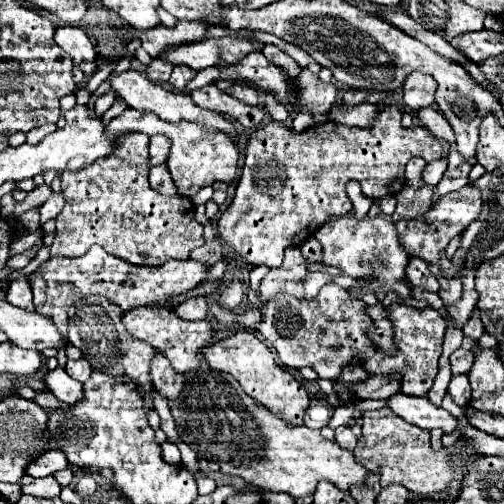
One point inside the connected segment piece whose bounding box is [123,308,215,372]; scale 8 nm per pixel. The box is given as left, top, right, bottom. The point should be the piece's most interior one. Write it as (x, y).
(182, 342)

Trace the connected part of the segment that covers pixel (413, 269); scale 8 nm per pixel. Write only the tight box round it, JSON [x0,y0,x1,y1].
[405,258,439,292]

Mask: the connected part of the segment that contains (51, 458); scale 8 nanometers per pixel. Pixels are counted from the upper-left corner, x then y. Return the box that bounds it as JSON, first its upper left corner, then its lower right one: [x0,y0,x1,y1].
[25,450,69,478]

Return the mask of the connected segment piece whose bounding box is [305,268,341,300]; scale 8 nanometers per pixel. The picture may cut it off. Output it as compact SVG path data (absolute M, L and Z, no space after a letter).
M323 268L317 272L309 272L305 278L305 298L315 298L319 294L319 288L333 282L335 276L339 276L341 272L337 268Z

